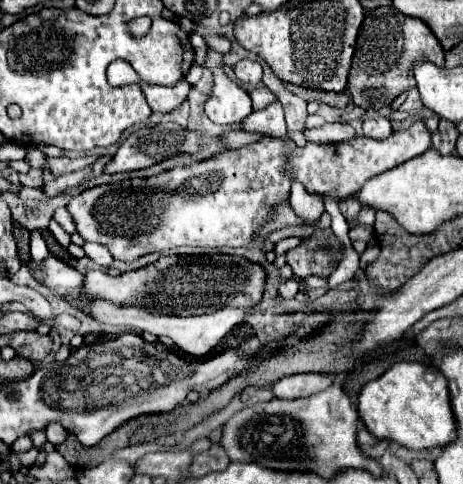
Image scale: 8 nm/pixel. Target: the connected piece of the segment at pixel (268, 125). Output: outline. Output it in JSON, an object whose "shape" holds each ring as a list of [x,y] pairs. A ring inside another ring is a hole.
{"shape":[[[273,102],[265,110],[259,110],[259,112],[251,112],[251,116],[243,122],[243,130],[261,132],[261,134],[269,134],[275,138],[287,136],[281,102]]]}

